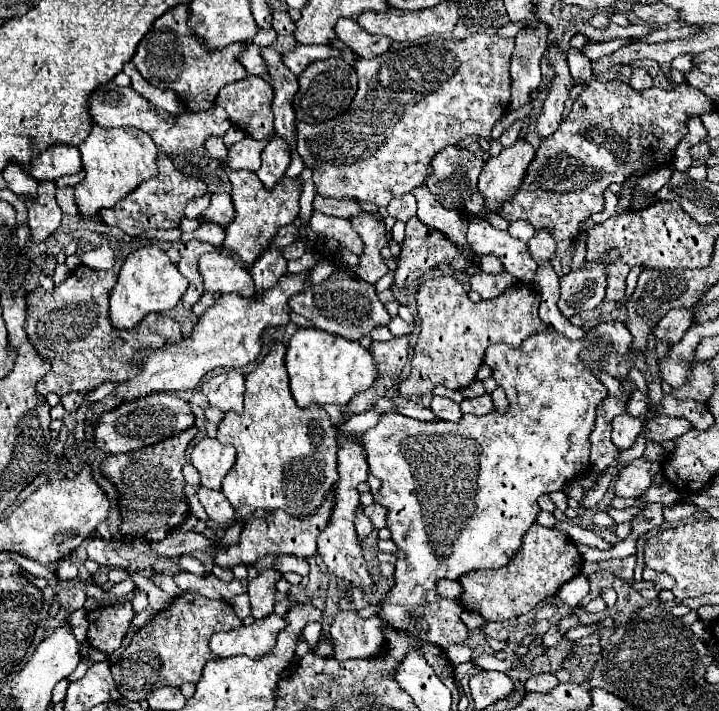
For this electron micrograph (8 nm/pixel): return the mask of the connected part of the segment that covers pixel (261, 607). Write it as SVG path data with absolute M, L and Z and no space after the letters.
M267 569L249 583L247 593L249 593L249 599L251 599L251 615L254 619L266 617L273 611L275 583L279 579L281 579L281 573Z

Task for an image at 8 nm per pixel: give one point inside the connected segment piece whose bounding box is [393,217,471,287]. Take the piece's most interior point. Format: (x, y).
(424, 248)

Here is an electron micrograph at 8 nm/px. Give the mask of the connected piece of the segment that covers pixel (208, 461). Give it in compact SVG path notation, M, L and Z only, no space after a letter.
M201 439L191 451L191 465L199 471L201 487L221 489L223 477L235 465L233 447L223 447L217 439Z

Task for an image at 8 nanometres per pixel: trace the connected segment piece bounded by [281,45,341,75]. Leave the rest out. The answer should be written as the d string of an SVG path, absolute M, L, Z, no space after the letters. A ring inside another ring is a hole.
M295 45L291 51L285 51L281 55L281 59L283 59L285 67L297 75L311 61L319 61L319 59L327 59L327 57L339 57L339 55L341 55L341 51L327 47L327 45Z

